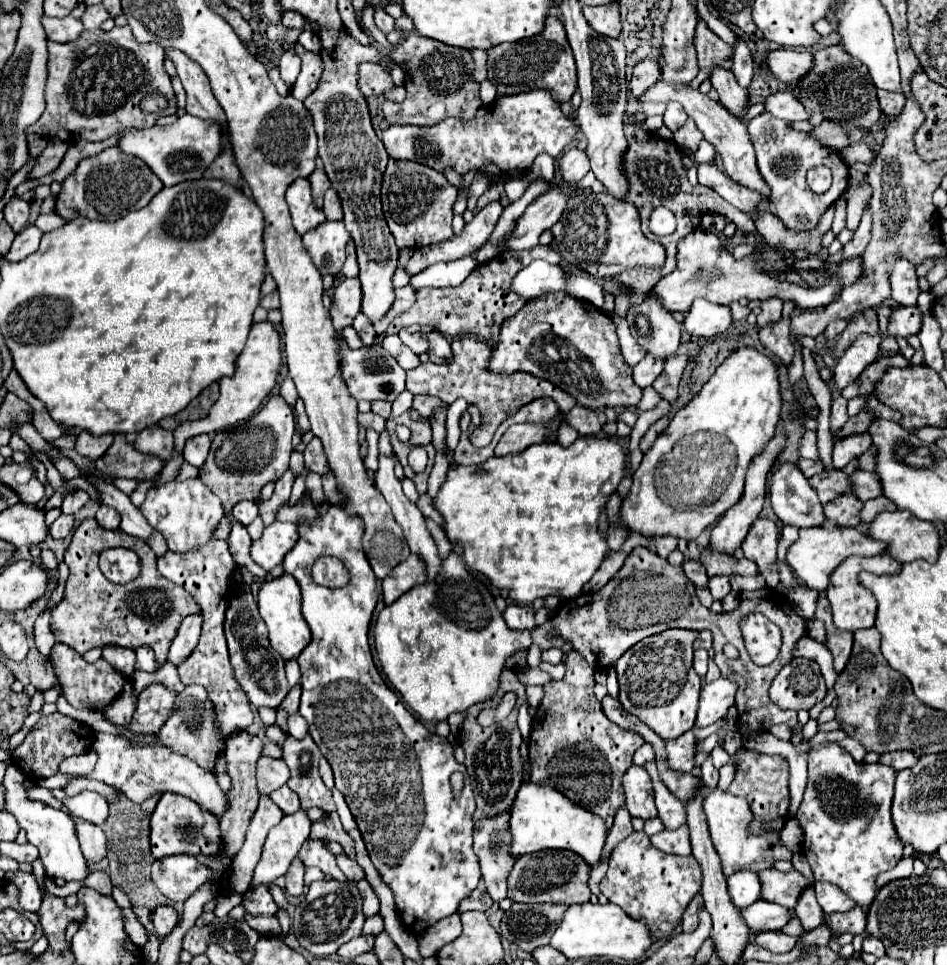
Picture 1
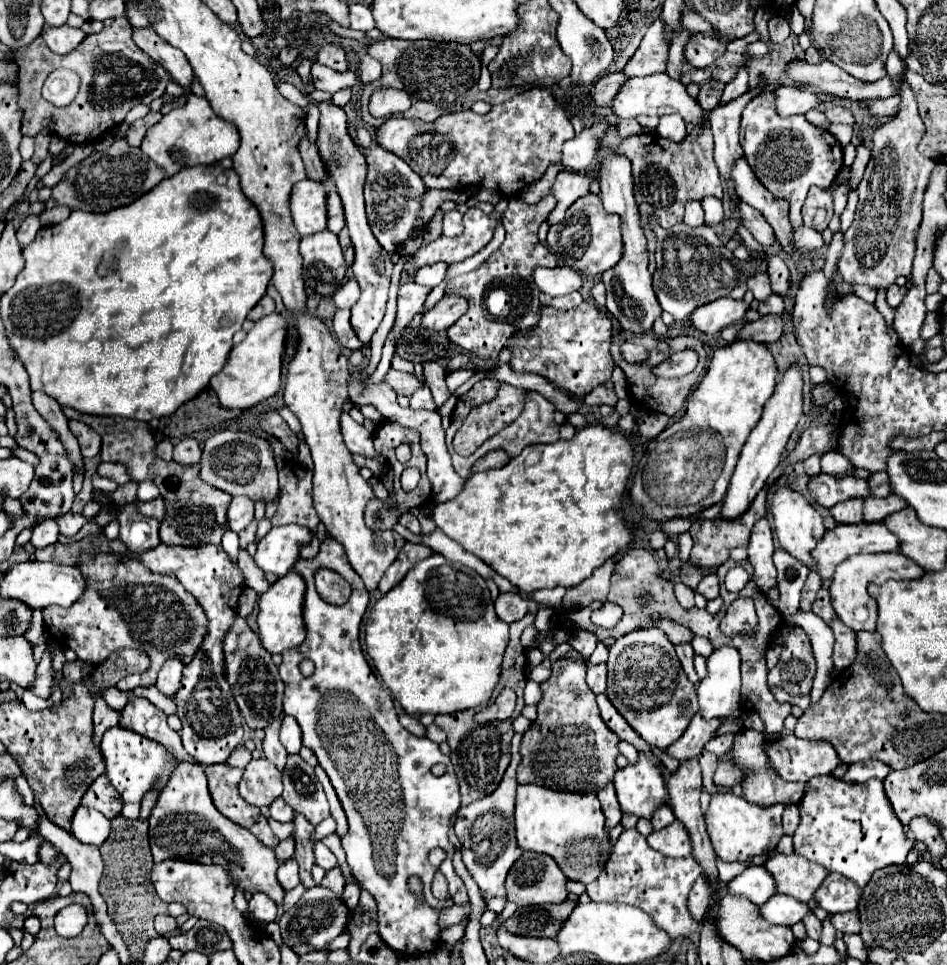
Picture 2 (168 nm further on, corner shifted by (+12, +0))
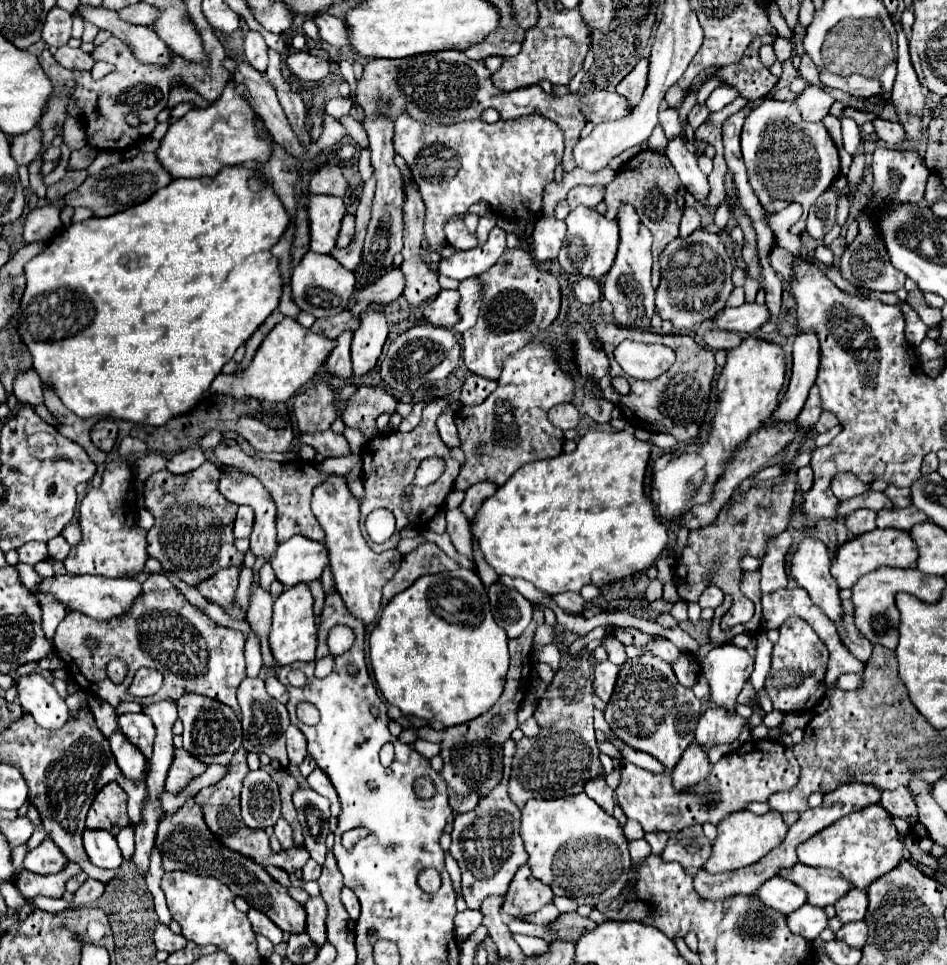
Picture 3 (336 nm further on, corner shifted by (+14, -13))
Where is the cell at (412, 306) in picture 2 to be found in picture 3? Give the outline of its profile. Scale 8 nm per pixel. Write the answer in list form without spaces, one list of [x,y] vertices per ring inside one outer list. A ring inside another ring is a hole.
[[[442,290],[432,302],[424,304],[424,316],[434,326],[452,328],[454,324],[460,322],[458,304],[460,304],[460,294],[456,290]]]

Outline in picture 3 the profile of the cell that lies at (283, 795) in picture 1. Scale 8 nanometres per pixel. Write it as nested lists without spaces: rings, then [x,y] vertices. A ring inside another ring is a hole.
[[[280,818],[280,820],[276,822],[276,826],[274,826],[274,834],[278,836],[278,840],[280,840],[280,844],[282,844],[282,850],[290,850],[290,848],[294,848],[292,828],[290,828],[290,824],[288,824],[284,818]]]

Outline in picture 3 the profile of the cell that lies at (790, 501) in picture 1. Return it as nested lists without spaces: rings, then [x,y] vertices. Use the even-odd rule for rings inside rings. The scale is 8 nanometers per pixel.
[[[804,538],[796,548],[790,574],[832,622],[840,622],[844,616],[838,596],[840,588],[830,574],[830,550],[818,538]]]

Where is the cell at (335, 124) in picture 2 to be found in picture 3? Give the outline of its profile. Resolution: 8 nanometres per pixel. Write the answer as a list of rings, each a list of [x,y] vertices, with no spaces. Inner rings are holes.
[[[372,310],[372,312],[364,312],[362,314],[362,324],[354,334],[352,340],[352,376],[360,378],[364,374],[368,374],[380,354],[382,354],[382,346],[386,342],[388,336],[388,324],[384,314]]]

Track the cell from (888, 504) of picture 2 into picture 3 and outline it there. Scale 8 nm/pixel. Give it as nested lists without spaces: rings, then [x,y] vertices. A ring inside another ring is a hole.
[[[916,506],[908,508],[896,508],[896,510],[880,510],[876,524],[878,528],[900,528],[900,530],[910,530],[916,524],[926,522],[928,516],[920,512]]]

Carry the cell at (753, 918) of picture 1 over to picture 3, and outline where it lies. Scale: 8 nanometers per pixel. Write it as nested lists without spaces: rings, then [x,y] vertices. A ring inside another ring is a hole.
[[[804,904],[800,910],[788,914],[788,926],[794,934],[804,936],[806,940],[814,940],[828,926],[828,916],[824,908]]]

